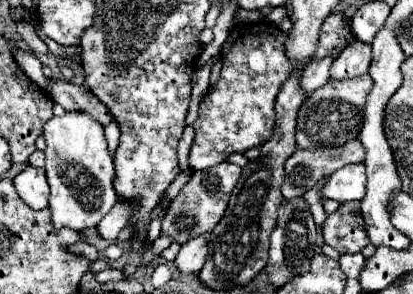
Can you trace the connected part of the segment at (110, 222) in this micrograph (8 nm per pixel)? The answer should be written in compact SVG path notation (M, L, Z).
M116 203L112 207L112 211L108 211L106 217L100 219L100 223L96 225L98 235L106 241L114 241L116 235L126 227L128 223L128 211L132 211L132 203Z

